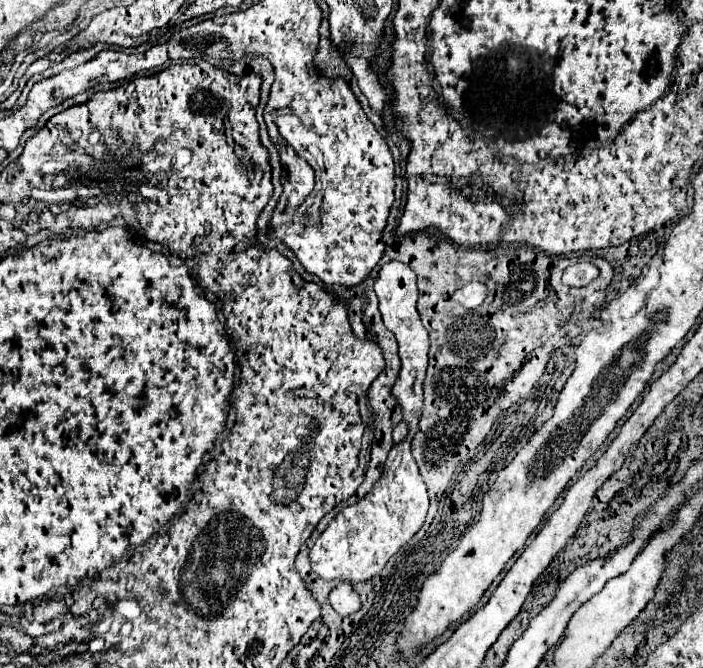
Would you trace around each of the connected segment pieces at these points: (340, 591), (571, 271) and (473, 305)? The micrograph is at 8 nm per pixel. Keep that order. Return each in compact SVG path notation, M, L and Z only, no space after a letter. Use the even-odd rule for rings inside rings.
M340 583L338 589L330 595L330 603L342 617L360 611L362 601L350 583ZM350 611L350 613L348 613Z
M576 263L576 265L572 265L572 267L568 267L564 271L562 281L568 287L584 287L584 285L592 283L598 275L600 275L600 269L596 265L592 265L592 263Z
M466 285L464 289L456 291L456 303L460 303L466 309L478 309L486 297L488 291L484 285Z

